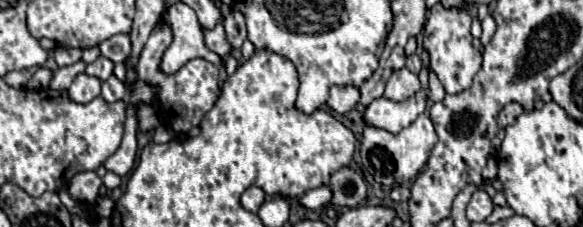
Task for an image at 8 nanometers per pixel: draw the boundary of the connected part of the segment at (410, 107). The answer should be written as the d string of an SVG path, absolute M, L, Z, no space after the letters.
M424 87L416 95L412 95L406 101L400 101L400 103L388 101L384 97L374 99L364 111L364 121L368 125L386 129L390 133L398 133L404 127L408 127L412 121L416 121L416 117L420 113L424 113L428 97L430 97L430 89Z

